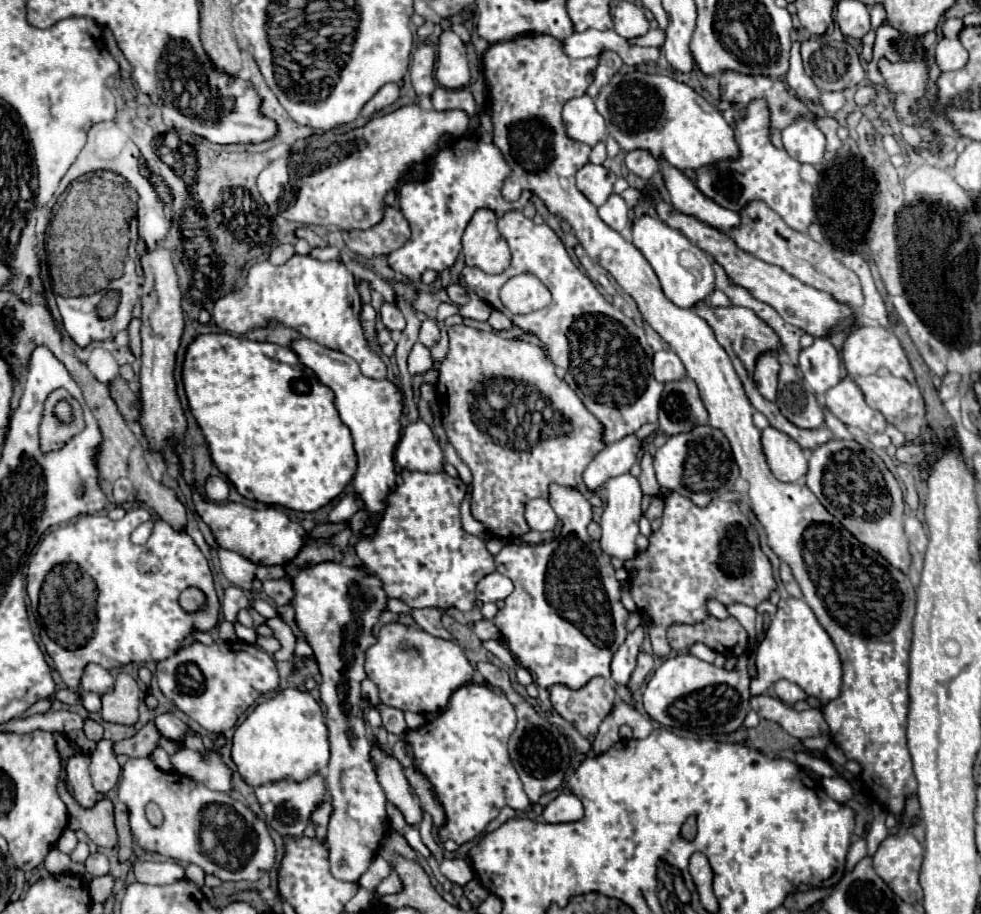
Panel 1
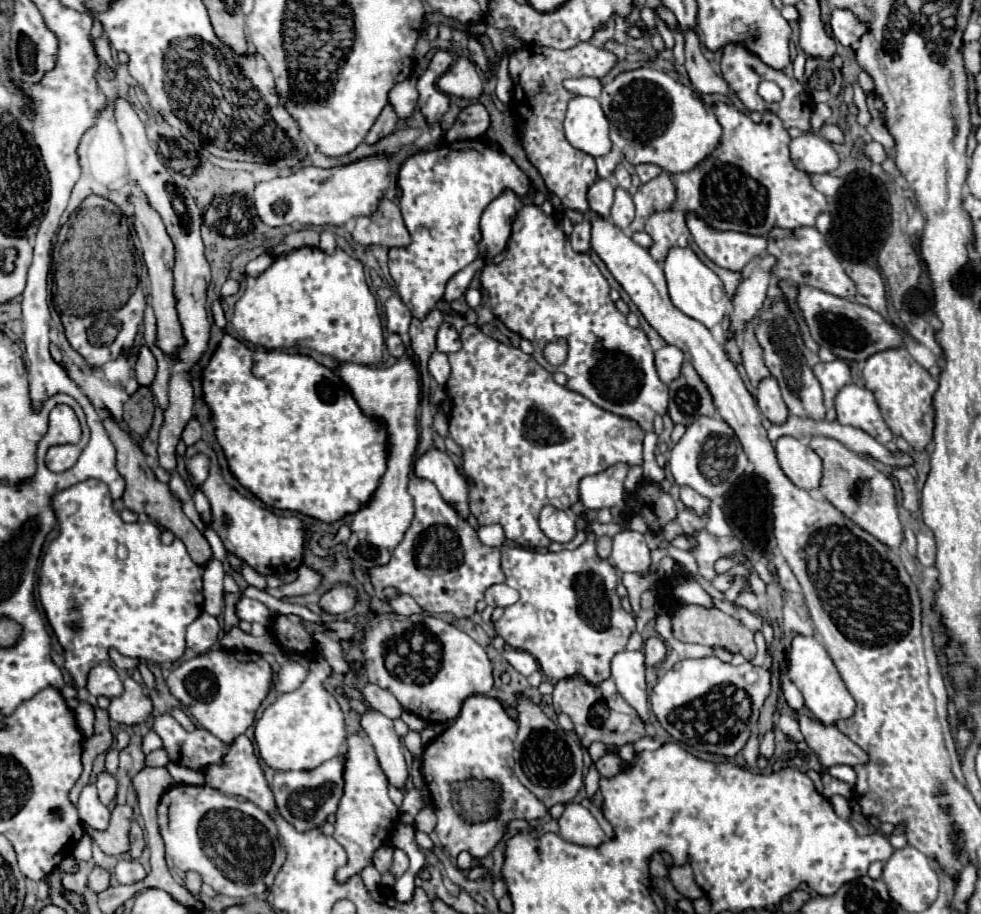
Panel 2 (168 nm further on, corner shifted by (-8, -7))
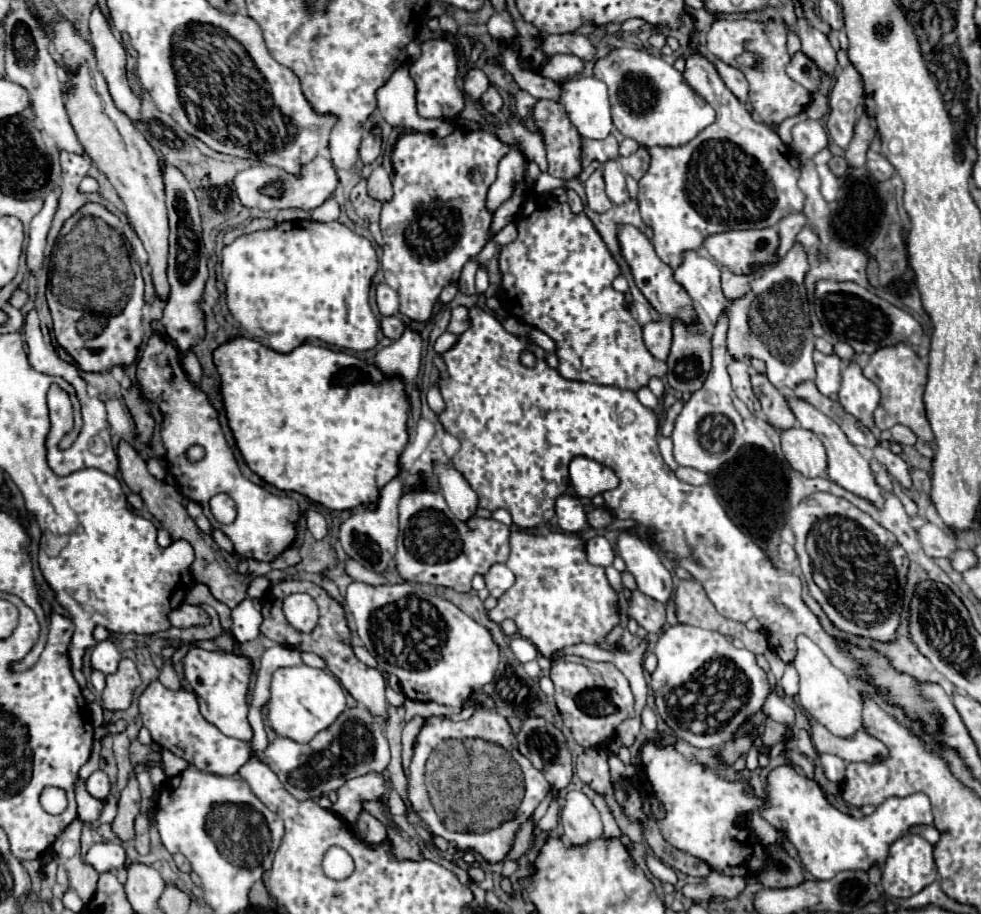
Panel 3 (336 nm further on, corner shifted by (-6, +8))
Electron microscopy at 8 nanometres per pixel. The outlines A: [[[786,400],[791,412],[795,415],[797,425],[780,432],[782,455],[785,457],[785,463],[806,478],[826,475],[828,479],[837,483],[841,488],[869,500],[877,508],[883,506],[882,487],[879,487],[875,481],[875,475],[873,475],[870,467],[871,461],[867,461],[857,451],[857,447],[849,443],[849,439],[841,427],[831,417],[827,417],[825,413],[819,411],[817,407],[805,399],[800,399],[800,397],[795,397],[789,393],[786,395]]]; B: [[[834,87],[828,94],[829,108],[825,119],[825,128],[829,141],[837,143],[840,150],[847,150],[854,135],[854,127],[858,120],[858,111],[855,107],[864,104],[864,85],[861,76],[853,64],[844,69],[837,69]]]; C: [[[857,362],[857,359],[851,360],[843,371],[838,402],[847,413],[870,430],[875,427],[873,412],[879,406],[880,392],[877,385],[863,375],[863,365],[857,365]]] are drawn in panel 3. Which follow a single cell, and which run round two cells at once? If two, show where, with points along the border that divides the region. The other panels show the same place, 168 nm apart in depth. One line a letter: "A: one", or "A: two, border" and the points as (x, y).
A: two, border (797, 425), (810, 430), (820, 440), (826, 454), (826, 474)
B: one
C: one

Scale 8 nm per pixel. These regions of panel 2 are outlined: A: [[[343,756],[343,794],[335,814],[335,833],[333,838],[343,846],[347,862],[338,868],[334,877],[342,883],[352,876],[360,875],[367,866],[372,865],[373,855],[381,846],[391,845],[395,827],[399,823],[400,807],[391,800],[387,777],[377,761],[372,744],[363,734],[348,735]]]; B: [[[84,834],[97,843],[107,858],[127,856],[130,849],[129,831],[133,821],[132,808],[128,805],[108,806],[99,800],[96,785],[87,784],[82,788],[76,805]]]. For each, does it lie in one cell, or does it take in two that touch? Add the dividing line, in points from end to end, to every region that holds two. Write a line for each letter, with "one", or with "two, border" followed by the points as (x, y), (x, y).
A: one
B: two, border (111, 808), (108, 824), (105, 829), (96, 829), (84, 822), (82, 823)

